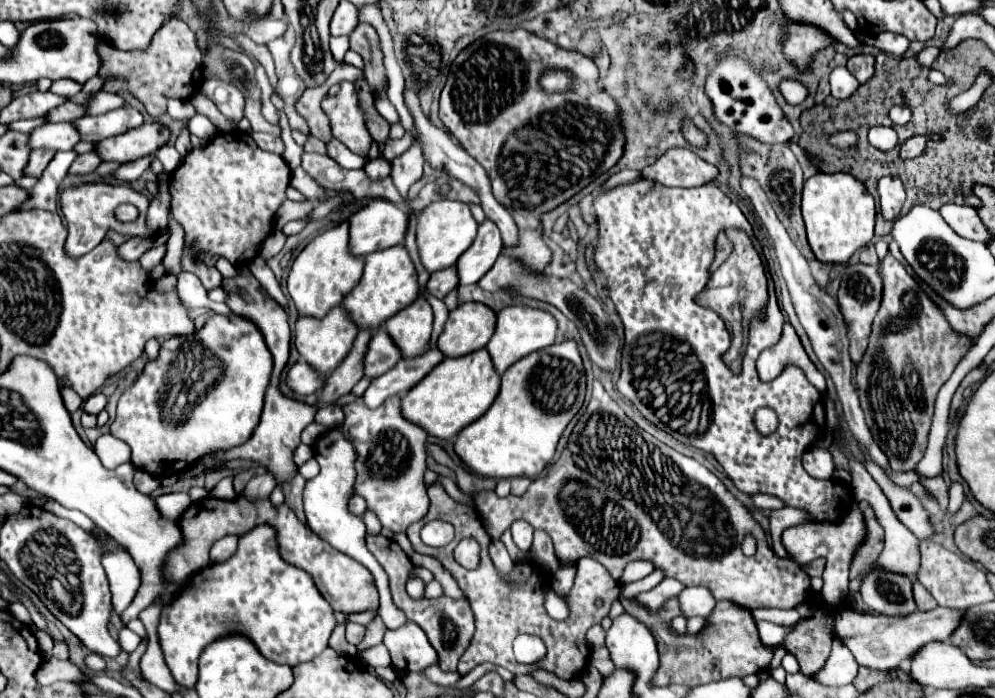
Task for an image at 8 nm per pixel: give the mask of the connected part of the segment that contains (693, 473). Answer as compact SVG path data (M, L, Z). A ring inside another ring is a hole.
M594 381L586 413L578 419L566 449L548 475L534 479L522 497L508 495L500 499L494 491L482 491L472 497L492 539L500 539L514 521L528 521L534 529L546 531L552 537L556 557L562 565L576 565L582 557L594 557L618 581L630 561L644 559L660 569L664 577L674 577L684 585L702 585L710 589L714 599L732 599L746 609L794 609L802 603L824 605L822 593L814 595L810 587L810 575L794 561L782 561L768 549L762 527L752 519L748 509L730 495L720 479L698 461L684 457L640 429L618 403L610 399L600 381ZM658 521L664 521L664 531ZM746 535L756 539L756 553L752 557L742 553L742 539Z

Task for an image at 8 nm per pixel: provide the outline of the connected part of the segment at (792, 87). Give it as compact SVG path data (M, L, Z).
M784 79L784 81L780 81L778 89L784 95L784 99L786 99L788 105L800 105L808 97L808 87L802 81L796 81L796 79Z

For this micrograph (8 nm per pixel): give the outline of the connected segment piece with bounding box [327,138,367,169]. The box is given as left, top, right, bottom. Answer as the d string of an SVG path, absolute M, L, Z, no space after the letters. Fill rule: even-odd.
M333 138L327 144L328 155L334 159L340 166L346 169L364 168L367 159L365 157L352 153L338 139Z

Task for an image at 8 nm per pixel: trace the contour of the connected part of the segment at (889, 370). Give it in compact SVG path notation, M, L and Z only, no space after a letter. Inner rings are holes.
M890 253L878 263L878 269L884 283L884 293L876 319L872 323L868 349L860 365L856 367L856 387L870 433L874 441L880 445L880 449L888 455L890 467L894 471L912 471L926 451L936 395L940 387L950 379L956 365L972 349L972 343L968 335L956 333L952 329L944 311L922 291L914 277L910 277L908 271Z

